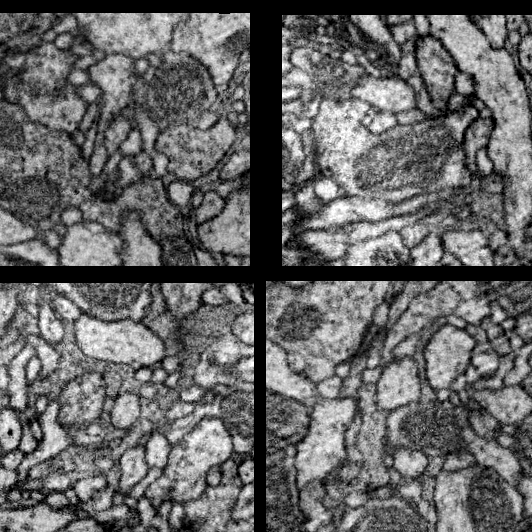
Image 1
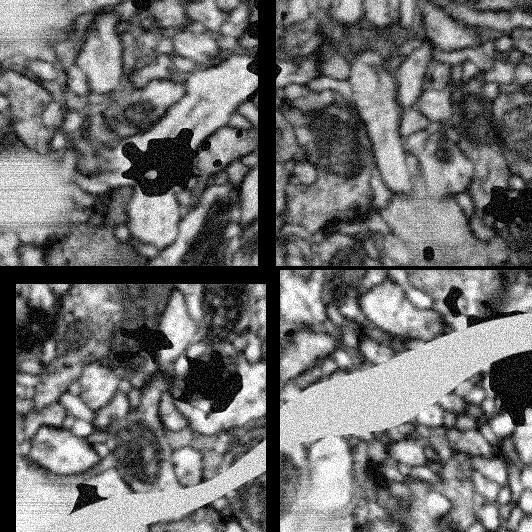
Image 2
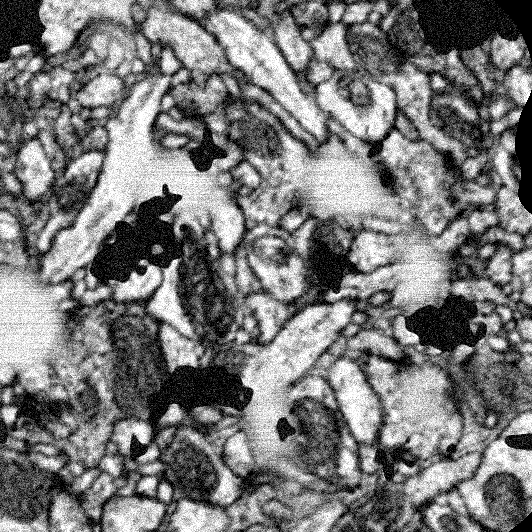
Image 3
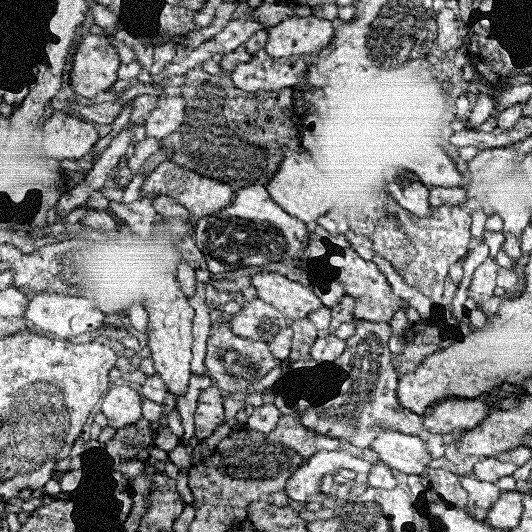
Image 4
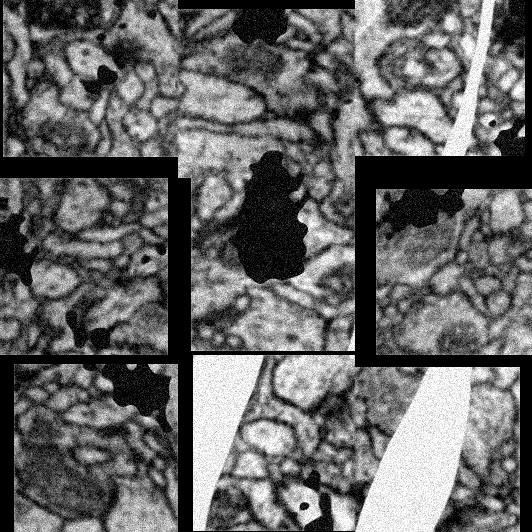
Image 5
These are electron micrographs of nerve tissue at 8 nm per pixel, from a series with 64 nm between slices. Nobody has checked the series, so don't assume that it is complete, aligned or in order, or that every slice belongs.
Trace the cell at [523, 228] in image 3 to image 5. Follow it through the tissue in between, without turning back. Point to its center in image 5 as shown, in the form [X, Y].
[530, 326]

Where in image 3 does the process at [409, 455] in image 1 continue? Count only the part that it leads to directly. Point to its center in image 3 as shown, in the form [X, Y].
[237, 454]

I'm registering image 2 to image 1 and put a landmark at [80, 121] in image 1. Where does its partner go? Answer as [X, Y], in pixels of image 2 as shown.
[30, 241]

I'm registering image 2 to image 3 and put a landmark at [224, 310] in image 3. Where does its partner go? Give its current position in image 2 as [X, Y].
[236, 312]

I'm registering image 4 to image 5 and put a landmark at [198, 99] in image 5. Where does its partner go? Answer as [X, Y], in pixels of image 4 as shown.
[32, 310]

